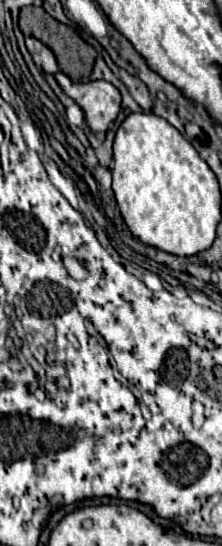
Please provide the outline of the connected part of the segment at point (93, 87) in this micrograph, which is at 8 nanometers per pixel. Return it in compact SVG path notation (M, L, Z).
M57 72L55 80L63 92L81 106L91 132L105 132L117 118L121 108L121 94L111 82L95 80L87 84L73 84L63 72Z

